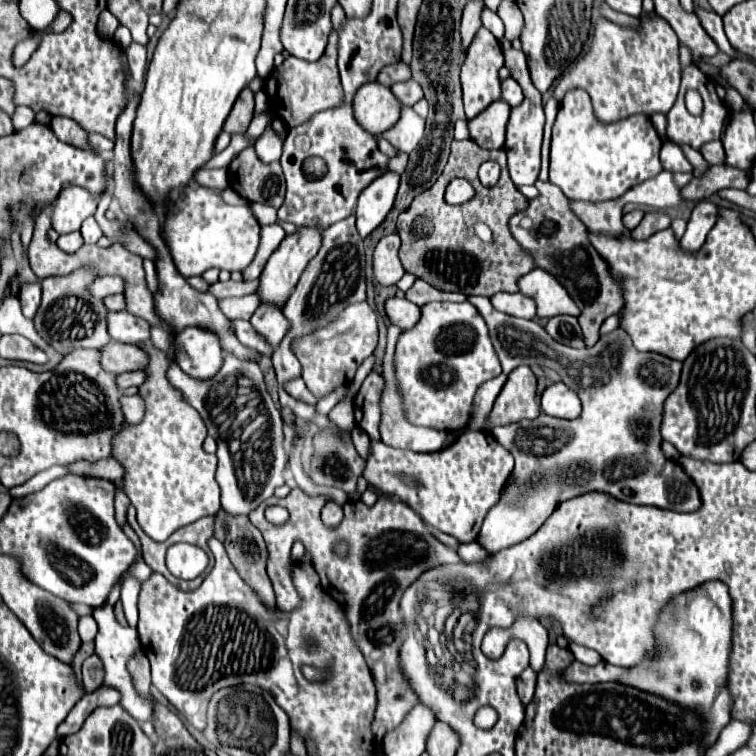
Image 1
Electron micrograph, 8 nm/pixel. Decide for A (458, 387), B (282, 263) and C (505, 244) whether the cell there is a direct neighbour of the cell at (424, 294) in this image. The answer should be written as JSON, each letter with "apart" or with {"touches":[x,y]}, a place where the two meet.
{"A":{"touches":[444,300]},"B":"apart","C":{"touches":[440,289]}}

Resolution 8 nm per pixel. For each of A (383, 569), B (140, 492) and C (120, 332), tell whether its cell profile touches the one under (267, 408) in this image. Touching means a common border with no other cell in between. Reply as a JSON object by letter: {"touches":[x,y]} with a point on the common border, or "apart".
{"A":{"touches":[261,504]},"B":{"touches":[179,390]},"C":{"touches":[150,335]}}

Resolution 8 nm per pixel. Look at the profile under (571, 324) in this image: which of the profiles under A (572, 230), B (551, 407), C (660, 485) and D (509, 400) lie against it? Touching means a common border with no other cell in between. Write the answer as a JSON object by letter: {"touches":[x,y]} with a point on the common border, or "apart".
{"A":{"touches":[581,332]},"B":"apart","C":{"touches":[561,342]},"D":"apart"}

